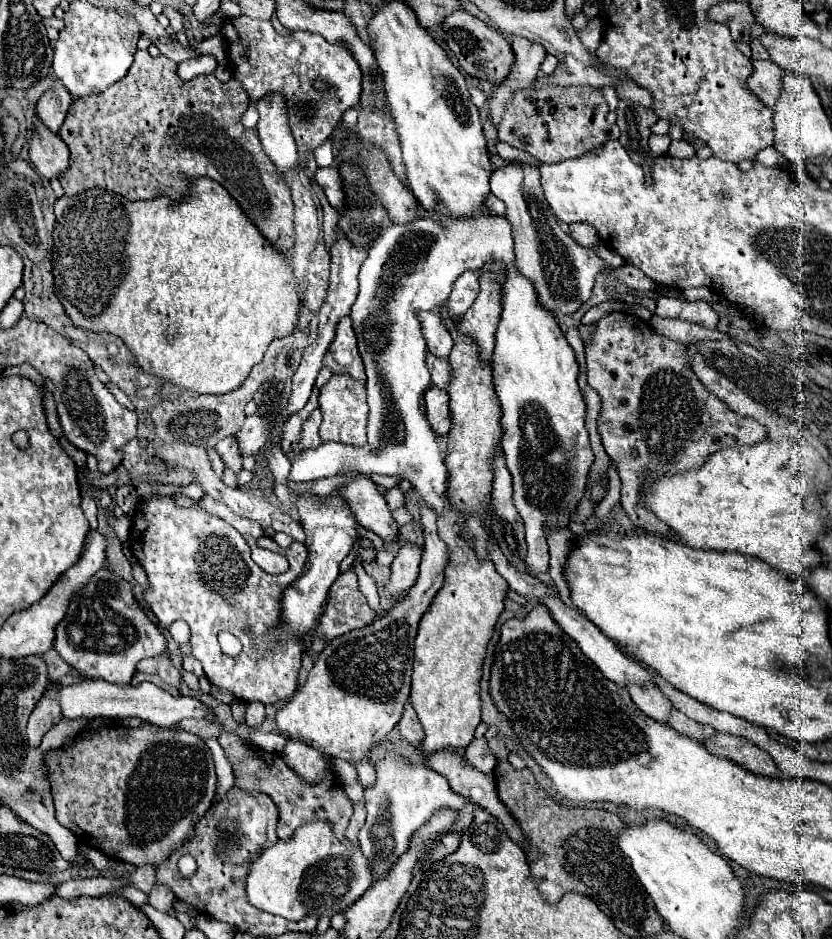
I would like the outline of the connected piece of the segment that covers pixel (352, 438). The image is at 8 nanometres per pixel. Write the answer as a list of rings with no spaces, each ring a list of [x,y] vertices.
[[[332,376],[322,388],[320,388],[320,410],[322,410],[322,424],[320,424],[320,438],[324,442],[342,442],[352,446],[364,446],[366,444],[366,396],[364,386],[356,384],[354,380],[348,380],[348,376]]]

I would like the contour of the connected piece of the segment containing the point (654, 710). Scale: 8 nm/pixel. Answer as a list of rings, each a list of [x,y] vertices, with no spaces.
[[[632,684],[632,688],[628,688],[628,692],[630,692],[634,704],[642,712],[646,712],[646,716],[650,716],[662,724],[668,724],[674,706],[658,688],[636,688]]]

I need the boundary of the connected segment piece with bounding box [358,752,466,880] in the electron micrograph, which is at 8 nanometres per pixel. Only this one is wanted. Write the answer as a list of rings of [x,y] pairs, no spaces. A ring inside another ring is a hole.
[[[388,752],[386,758],[376,764],[376,784],[364,790],[364,796],[368,816],[366,824],[358,832],[358,840],[374,880],[386,876],[398,858],[408,852],[414,832],[420,830],[432,814],[446,806],[466,806],[466,800],[450,790],[444,776],[426,766],[410,766],[394,752]]]

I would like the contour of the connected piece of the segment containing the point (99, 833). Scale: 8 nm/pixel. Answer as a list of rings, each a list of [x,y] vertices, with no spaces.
[[[144,722],[140,728],[102,728],[88,740],[72,744],[68,752],[48,750],[44,760],[50,768],[50,786],[56,818],[78,838],[108,858],[132,866],[160,866],[172,852],[194,836],[196,822],[210,810],[216,794],[216,772],[208,746],[202,738],[178,730],[170,732]]]

